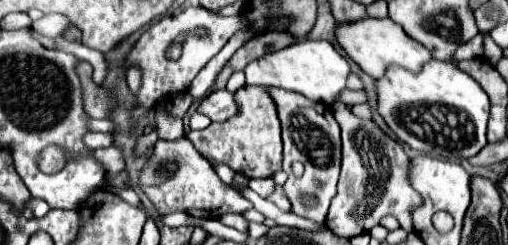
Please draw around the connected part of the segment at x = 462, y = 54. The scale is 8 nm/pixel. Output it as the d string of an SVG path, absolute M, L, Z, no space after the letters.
M479 33L479 35L475 35L471 41L467 41L463 47L459 47L459 49L457 49L457 53L455 53L457 61L483 57L483 55L485 55L485 51L483 51L483 37L485 37L485 35L483 35L483 33Z

